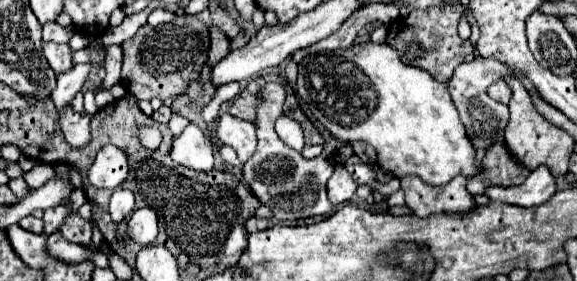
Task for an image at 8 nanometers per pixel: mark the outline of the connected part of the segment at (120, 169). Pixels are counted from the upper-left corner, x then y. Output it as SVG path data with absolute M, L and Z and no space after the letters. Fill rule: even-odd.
M103 146L87 170L87 182L93 188L119 188L129 172L129 156L117 146Z

